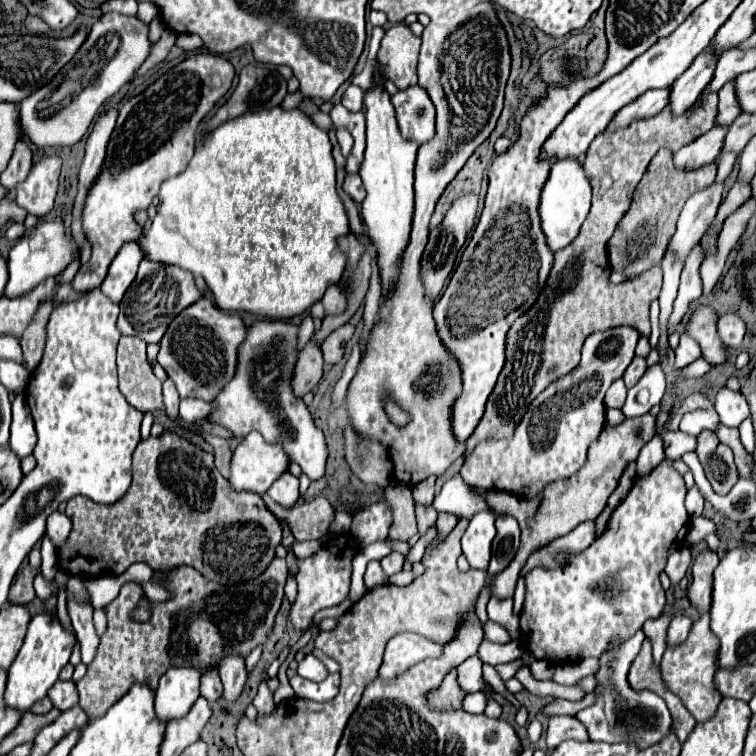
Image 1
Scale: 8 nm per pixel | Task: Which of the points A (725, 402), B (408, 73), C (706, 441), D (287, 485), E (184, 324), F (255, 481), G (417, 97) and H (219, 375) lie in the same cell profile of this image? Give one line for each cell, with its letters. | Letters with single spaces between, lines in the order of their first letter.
A
B
C
D
E H
F
G

